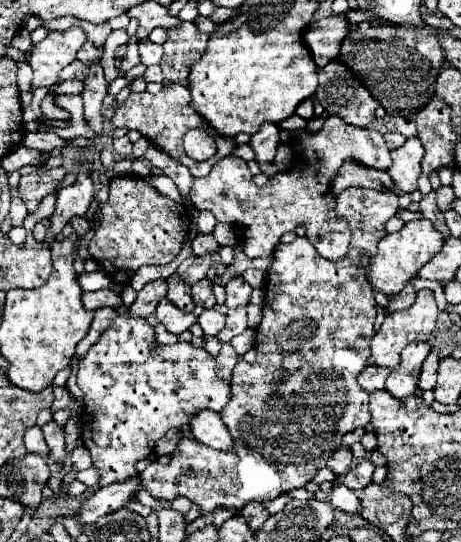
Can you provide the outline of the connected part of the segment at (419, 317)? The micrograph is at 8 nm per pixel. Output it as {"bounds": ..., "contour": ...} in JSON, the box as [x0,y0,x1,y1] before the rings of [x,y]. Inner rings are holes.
{"bounds":[371,290,439,368],"contour":[[[419,290],[415,304],[407,310],[399,310],[399,312],[391,312],[385,316],[381,328],[377,330],[377,334],[371,338],[371,356],[373,362],[377,366],[385,366],[385,368],[395,368],[399,364],[399,352],[415,342],[415,340],[427,340],[429,334],[435,330],[437,324],[437,316],[439,316],[439,308],[435,302],[435,296],[431,290]]]}

